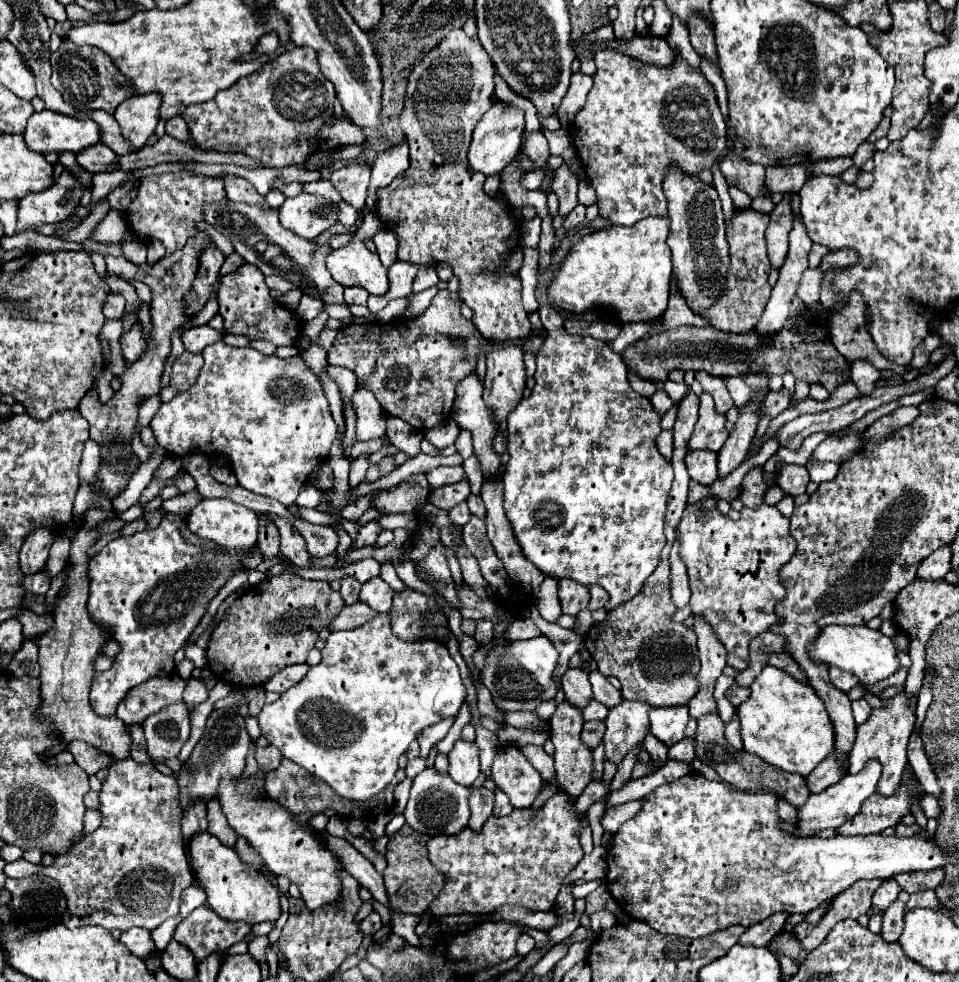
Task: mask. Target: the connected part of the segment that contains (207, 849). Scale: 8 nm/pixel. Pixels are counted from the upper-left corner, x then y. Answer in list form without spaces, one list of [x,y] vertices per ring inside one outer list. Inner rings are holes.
[[[202,832],[194,836],[188,844],[190,856],[194,860],[194,872],[196,878],[202,882],[206,894],[208,894],[208,906],[218,912],[224,920],[242,920],[250,924],[258,922],[276,922],[282,914],[278,890],[266,880],[262,872],[256,872],[252,866],[244,864],[238,854],[224,846],[216,836]]]

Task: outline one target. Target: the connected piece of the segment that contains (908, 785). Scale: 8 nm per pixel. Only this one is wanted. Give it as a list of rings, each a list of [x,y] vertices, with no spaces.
[[[910,766],[904,768],[902,780],[898,784],[898,792],[894,796],[882,796],[872,794],[860,808],[860,812],[842,824],[838,828],[838,834],[842,836],[854,836],[854,834],[878,834],[884,828],[900,824],[900,820],[910,814],[910,804],[914,798],[920,796],[918,782],[912,776]]]

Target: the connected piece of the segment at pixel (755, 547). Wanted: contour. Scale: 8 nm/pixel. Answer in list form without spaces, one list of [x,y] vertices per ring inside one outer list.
[[[708,498],[686,508],[678,526],[678,542],[690,578],[692,614],[702,616],[712,626],[728,652],[728,666],[744,670],[750,640],[778,622],[774,606],[786,594],[778,570],[796,550],[796,542],[788,534],[788,518],[776,506],[762,504],[756,510],[742,510],[738,520],[730,520],[718,514],[714,498]]]

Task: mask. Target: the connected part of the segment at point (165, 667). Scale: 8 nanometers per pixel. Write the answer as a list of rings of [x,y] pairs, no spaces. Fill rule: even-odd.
[[[166,514],[156,530],[136,532],[132,536],[120,536],[106,544],[102,552],[98,552],[88,562],[88,614],[98,624],[98,628],[106,630],[114,642],[118,642],[120,650],[114,656],[114,664],[106,672],[96,672],[90,686],[90,704],[94,712],[102,718],[110,718],[116,714],[116,706],[124,700],[126,692],[134,686],[144,684],[152,676],[170,674],[174,670],[174,654],[184,646],[194,626],[204,616],[208,602],[216,596],[222,584],[232,576],[234,568],[240,568],[240,558],[246,552],[226,550],[224,554],[212,552],[208,548],[192,546],[180,536],[182,518],[176,514]]]

